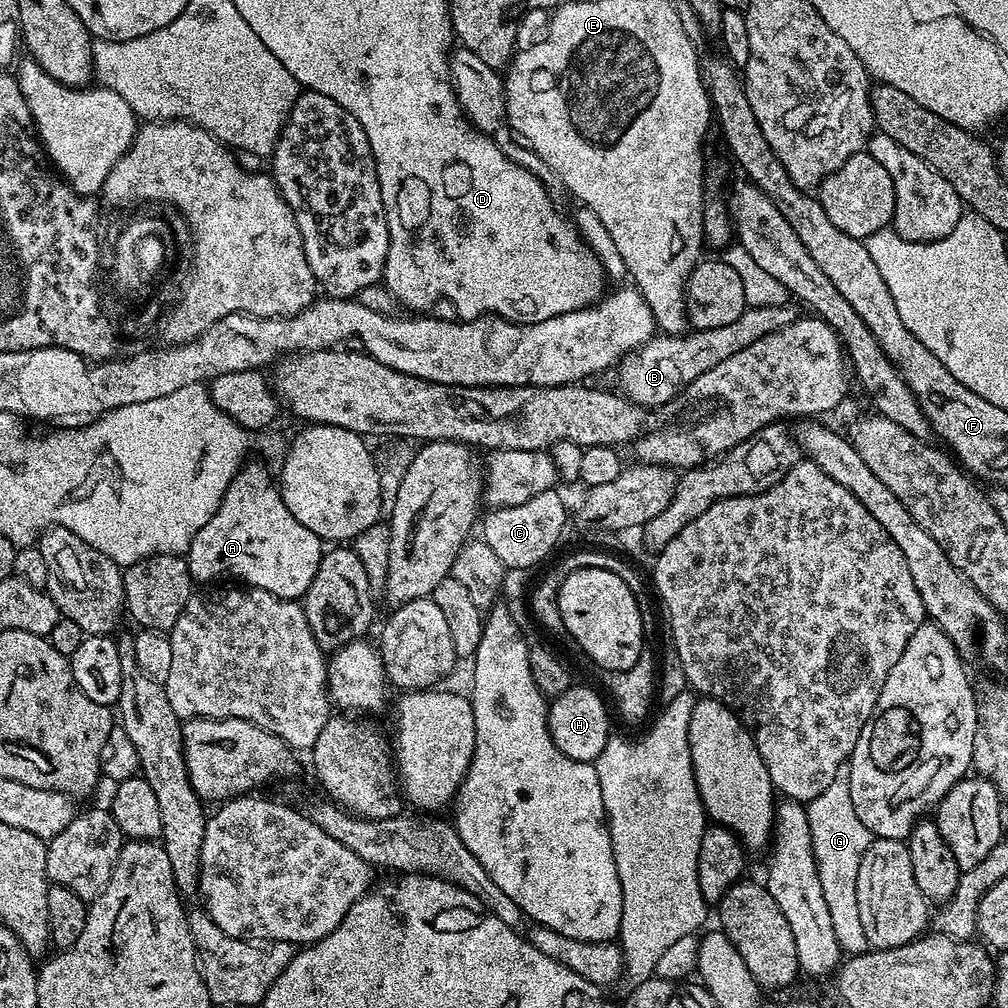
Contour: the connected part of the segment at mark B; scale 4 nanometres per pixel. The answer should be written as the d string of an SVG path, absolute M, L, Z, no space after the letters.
M792 302L758 305L756 308L745 307L744 313L734 318L734 322L726 322L726 326L696 330L683 336L657 335L643 348L629 352L620 361L618 371L620 384L624 387L622 395L645 410L651 410L655 404L663 406L670 403L686 386L690 386L690 382L694 382L694 378L706 374L706 370L718 366L718 362L726 362L726 358L738 354L738 350L754 346L758 338L766 338L766 334L774 334L794 323L798 318L795 307L797 305Z

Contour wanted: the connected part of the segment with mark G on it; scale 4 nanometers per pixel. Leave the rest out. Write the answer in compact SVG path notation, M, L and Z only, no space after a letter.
M847 767L840 768L838 774L834 774L834 782L830 782L830 786L826 786L818 798L807 801L806 807L818 882L822 882L822 894L826 897L826 906L834 922L834 938L838 938L845 953L859 955L867 951L870 945L858 914L858 866L862 866L862 858L874 837L872 831L862 826L862 818L854 814Z

